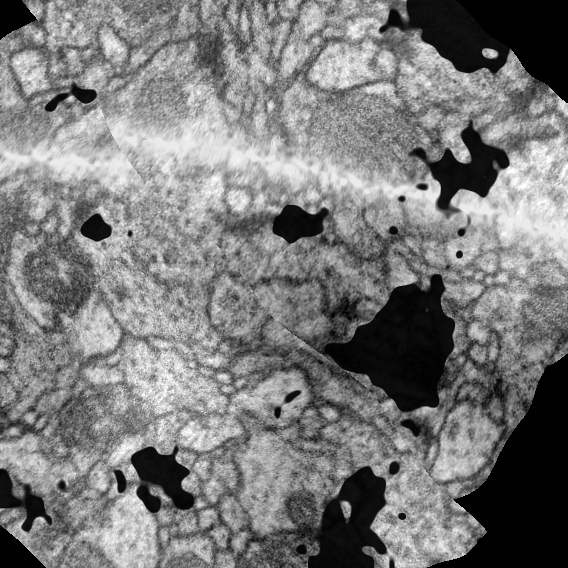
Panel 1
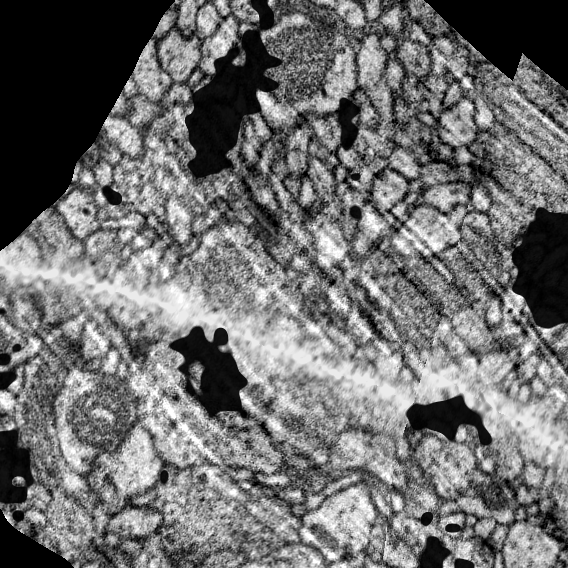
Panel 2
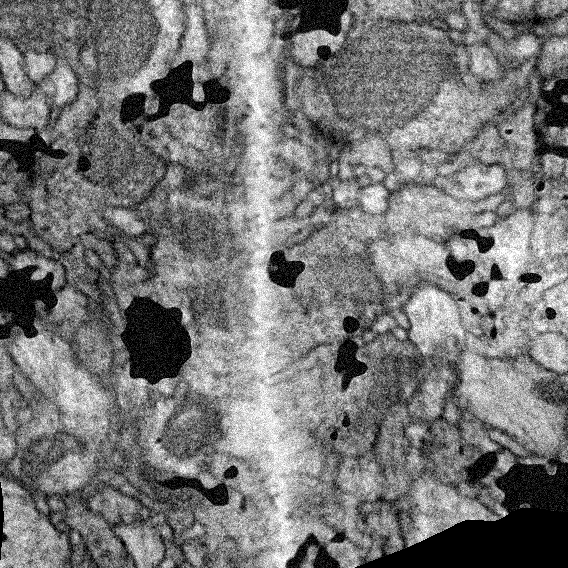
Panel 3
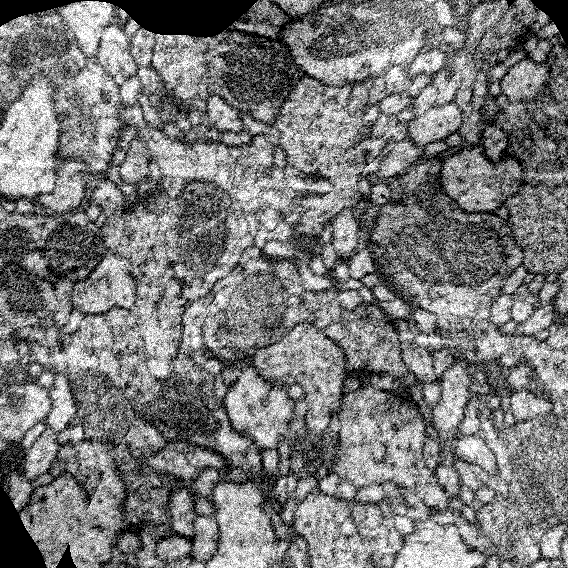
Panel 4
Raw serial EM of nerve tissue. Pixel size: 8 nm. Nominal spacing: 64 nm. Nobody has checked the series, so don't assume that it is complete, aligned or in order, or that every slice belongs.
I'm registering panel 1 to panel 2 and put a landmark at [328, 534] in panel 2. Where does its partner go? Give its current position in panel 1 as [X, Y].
[251, 411]

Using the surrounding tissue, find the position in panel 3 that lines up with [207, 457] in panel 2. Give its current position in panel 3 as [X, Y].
[306, 347]

